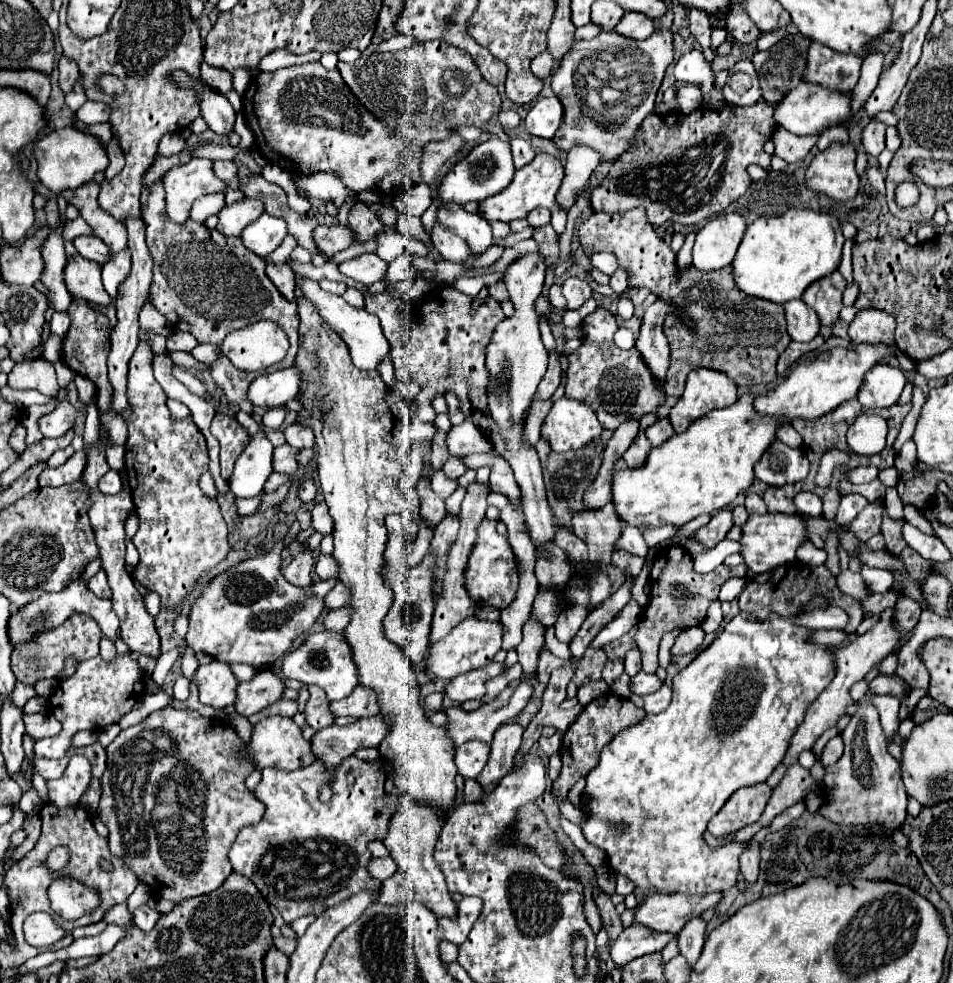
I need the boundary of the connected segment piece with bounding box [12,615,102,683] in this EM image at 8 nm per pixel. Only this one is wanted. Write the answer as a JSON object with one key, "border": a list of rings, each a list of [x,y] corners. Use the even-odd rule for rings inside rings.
{"border":[[[74,615],[74,619],[68,619],[62,627],[42,633],[24,647],[14,649],[12,653],[12,671],[18,681],[22,683],[34,683],[38,679],[48,679],[48,677],[58,677],[66,655],[74,655],[78,661],[90,659],[98,655],[98,643],[100,643],[100,631],[98,625],[92,619],[86,619],[86,615]]]}

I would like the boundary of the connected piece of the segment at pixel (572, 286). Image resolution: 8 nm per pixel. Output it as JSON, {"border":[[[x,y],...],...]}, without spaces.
{"border":[[[568,277],[562,285],[562,293],[568,309],[580,309],[592,297],[592,287],[578,277]]]}

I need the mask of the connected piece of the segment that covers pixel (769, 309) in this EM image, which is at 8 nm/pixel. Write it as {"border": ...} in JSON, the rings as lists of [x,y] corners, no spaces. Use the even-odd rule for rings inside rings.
{"border":[[[640,207],[626,213],[592,213],[578,227],[578,239],[586,255],[610,251],[618,257],[618,265],[628,269],[628,287],[645,287],[658,297],[680,303],[680,307],[696,319],[696,329],[688,331],[674,317],[666,317],[662,331],[670,343],[670,369],[664,393],[680,397],[690,371],[708,367],[726,373],[738,387],[766,385],[776,379],[776,359],[792,341],[786,331],[784,307],[742,295],[734,287],[732,267],[714,273],[700,273],[690,267],[682,275],[676,273],[676,255],[672,253],[646,221]]]}

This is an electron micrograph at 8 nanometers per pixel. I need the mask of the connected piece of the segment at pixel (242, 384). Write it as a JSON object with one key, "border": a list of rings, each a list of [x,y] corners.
{"border":[[[226,357],[218,359],[218,363],[212,363],[212,377],[222,387],[226,399],[230,403],[238,405],[246,413],[252,413],[252,403],[246,399],[246,391],[248,391],[250,383],[256,377],[260,377],[262,373],[266,373],[266,371],[252,371],[252,373],[240,371]]]}

